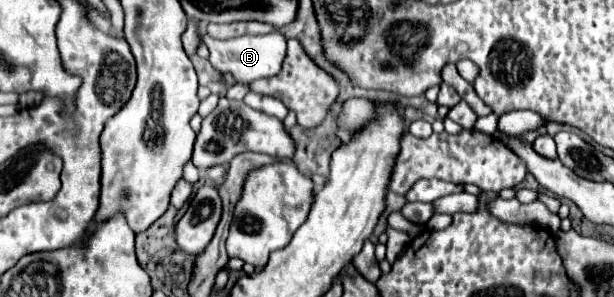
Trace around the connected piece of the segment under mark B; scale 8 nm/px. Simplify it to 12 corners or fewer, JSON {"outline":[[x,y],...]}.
{"outline":[[204,35],[220,75],[250,85],[280,71],[286,37]]}

